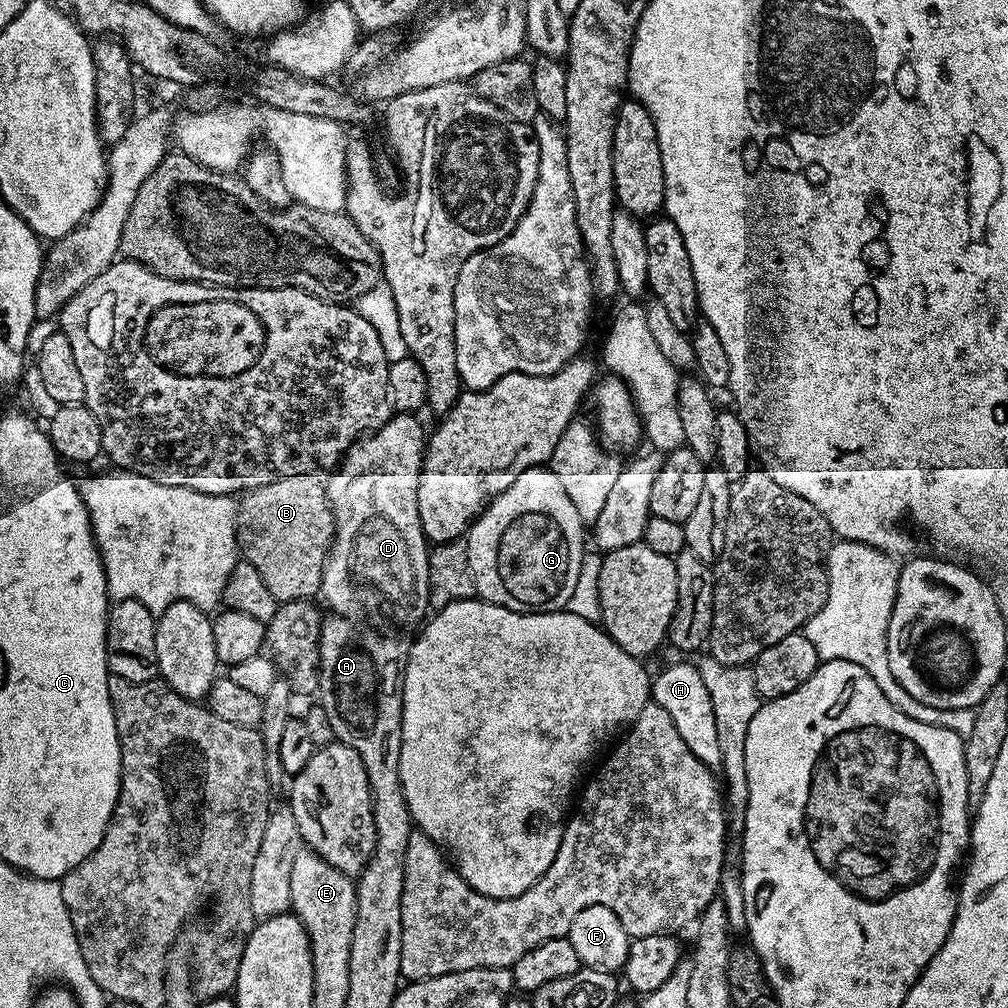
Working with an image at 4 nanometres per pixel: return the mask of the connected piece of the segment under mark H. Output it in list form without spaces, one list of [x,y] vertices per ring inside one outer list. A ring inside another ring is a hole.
[[[678,662],[666,667],[651,681],[651,701],[662,706],[670,714],[674,726],[678,729],[678,734],[681,735],[686,746],[690,747],[690,752],[713,772],[719,771],[723,764],[718,728],[714,719],[713,699],[710,698],[710,692],[702,679],[699,667],[695,663]]]

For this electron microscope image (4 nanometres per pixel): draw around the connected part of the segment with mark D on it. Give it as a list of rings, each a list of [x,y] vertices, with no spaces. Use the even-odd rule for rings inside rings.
[[[396,414],[391,420],[387,420],[380,428],[369,431],[363,438],[348,449],[338,467],[327,477],[328,501],[332,507],[332,513],[336,519],[336,533],[332,535],[332,549],[328,552],[328,560],[324,564],[324,573],[320,583],[319,595],[324,596],[326,603],[332,607],[331,611],[338,616],[345,616],[349,622],[360,622],[367,616],[381,616],[392,624],[412,624],[415,620],[423,621],[424,608],[429,607],[428,602],[428,553],[430,542],[424,536],[422,522],[418,518],[418,478],[424,465],[424,450],[426,447],[426,428],[416,421],[412,414]]]

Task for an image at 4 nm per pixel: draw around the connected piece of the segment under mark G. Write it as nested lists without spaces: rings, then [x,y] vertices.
[[[548,466],[527,468],[522,474],[518,474],[518,478],[514,478],[514,482],[506,491],[492,497],[491,504],[472,521],[466,533],[468,561],[470,562],[472,577],[476,583],[476,596],[490,604],[497,604],[515,612],[558,612],[566,609],[567,603],[570,602],[570,596],[574,591],[574,586],[578,583],[579,567],[582,566],[582,558],[586,551],[584,531],[586,531],[586,525],[580,519],[578,510],[574,510],[574,502],[570,502],[562,482],[558,482],[558,474],[554,474],[551,467]]]

